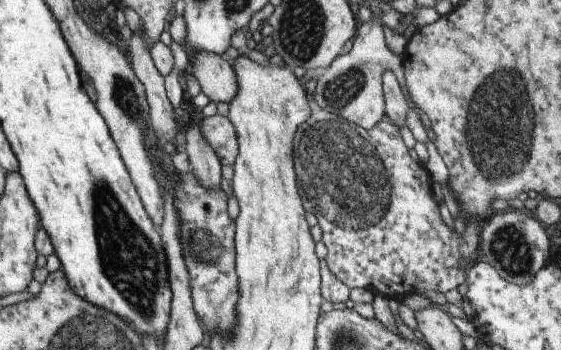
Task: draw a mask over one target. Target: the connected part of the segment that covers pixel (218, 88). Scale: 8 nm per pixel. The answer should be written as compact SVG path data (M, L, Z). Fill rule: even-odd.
M197 52L191 56L190 72L197 78L203 94L215 103L231 102L239 90L235 70L219 54Z

